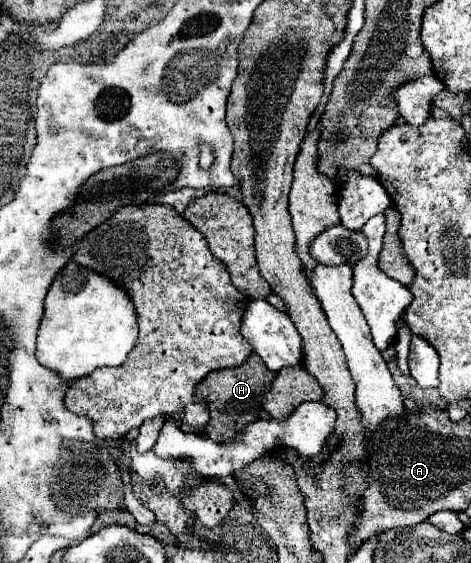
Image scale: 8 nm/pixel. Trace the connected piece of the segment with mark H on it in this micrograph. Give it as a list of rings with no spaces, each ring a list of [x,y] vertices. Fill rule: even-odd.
[[[252,353],[238,367],[208,373],[208,377],[196,387],[196,393],[202,395],[210,407],[210,423],[206,427],[206,437],[210,437],[216,443],[230,441],[230,439],[234,439],[236,433],[244,431],[250,423],[258,421],[264,411],[262,409],[264,395],[270,391],[274,377],[276,377],[276,373],[270,371],[256,353]]]

